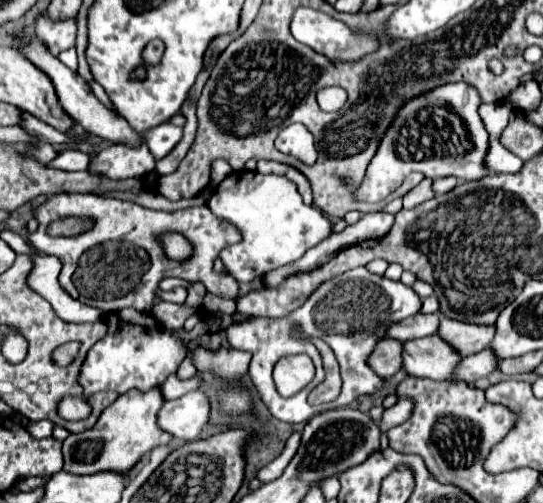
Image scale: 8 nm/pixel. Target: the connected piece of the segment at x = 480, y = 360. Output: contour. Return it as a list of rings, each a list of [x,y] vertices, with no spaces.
[[[484,349],[480,353],[474,353],[470,357],[464,357],[462,363],[458,363],[458,371],[454,371],[456,383],[474,383],[480,377],[486,377],[488,373],[496,371],[498,359],[492,355],[492,351]]]

